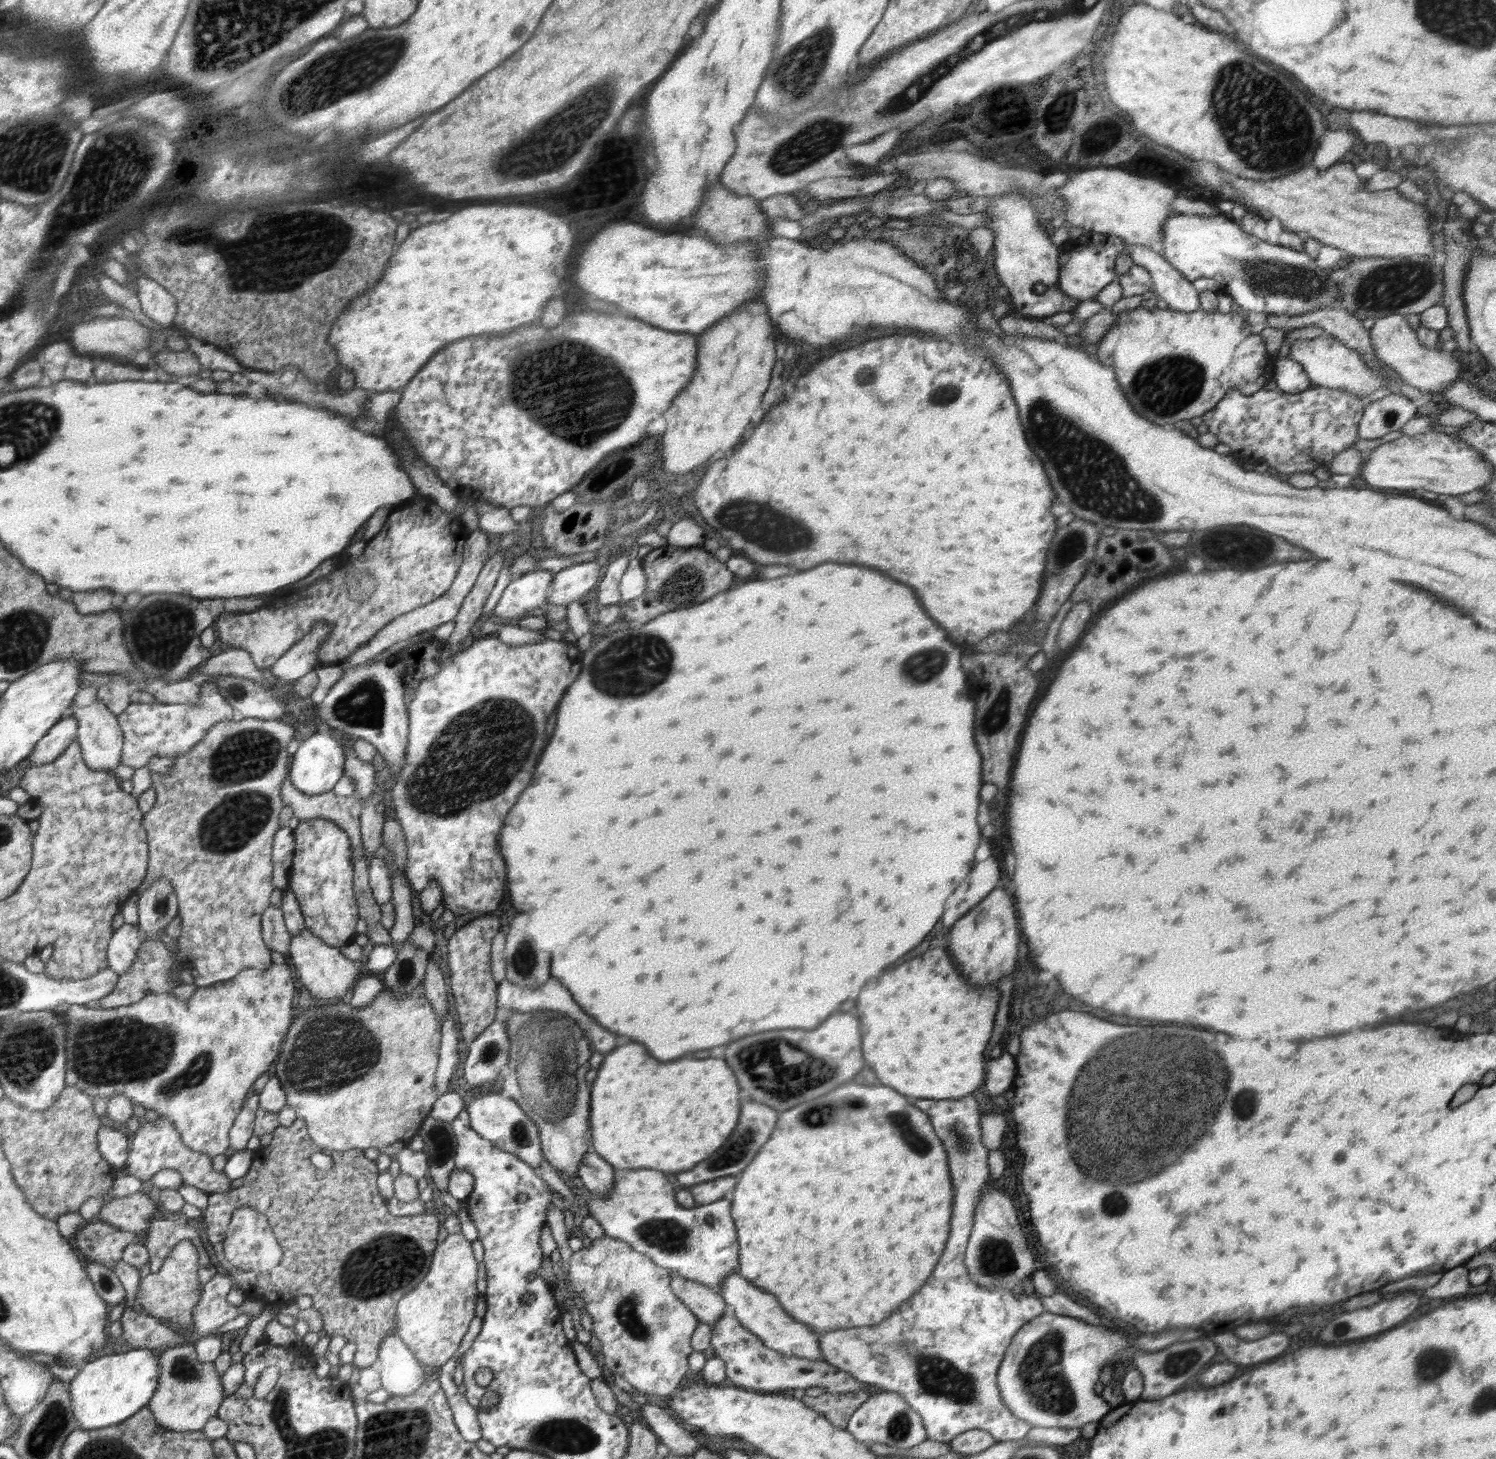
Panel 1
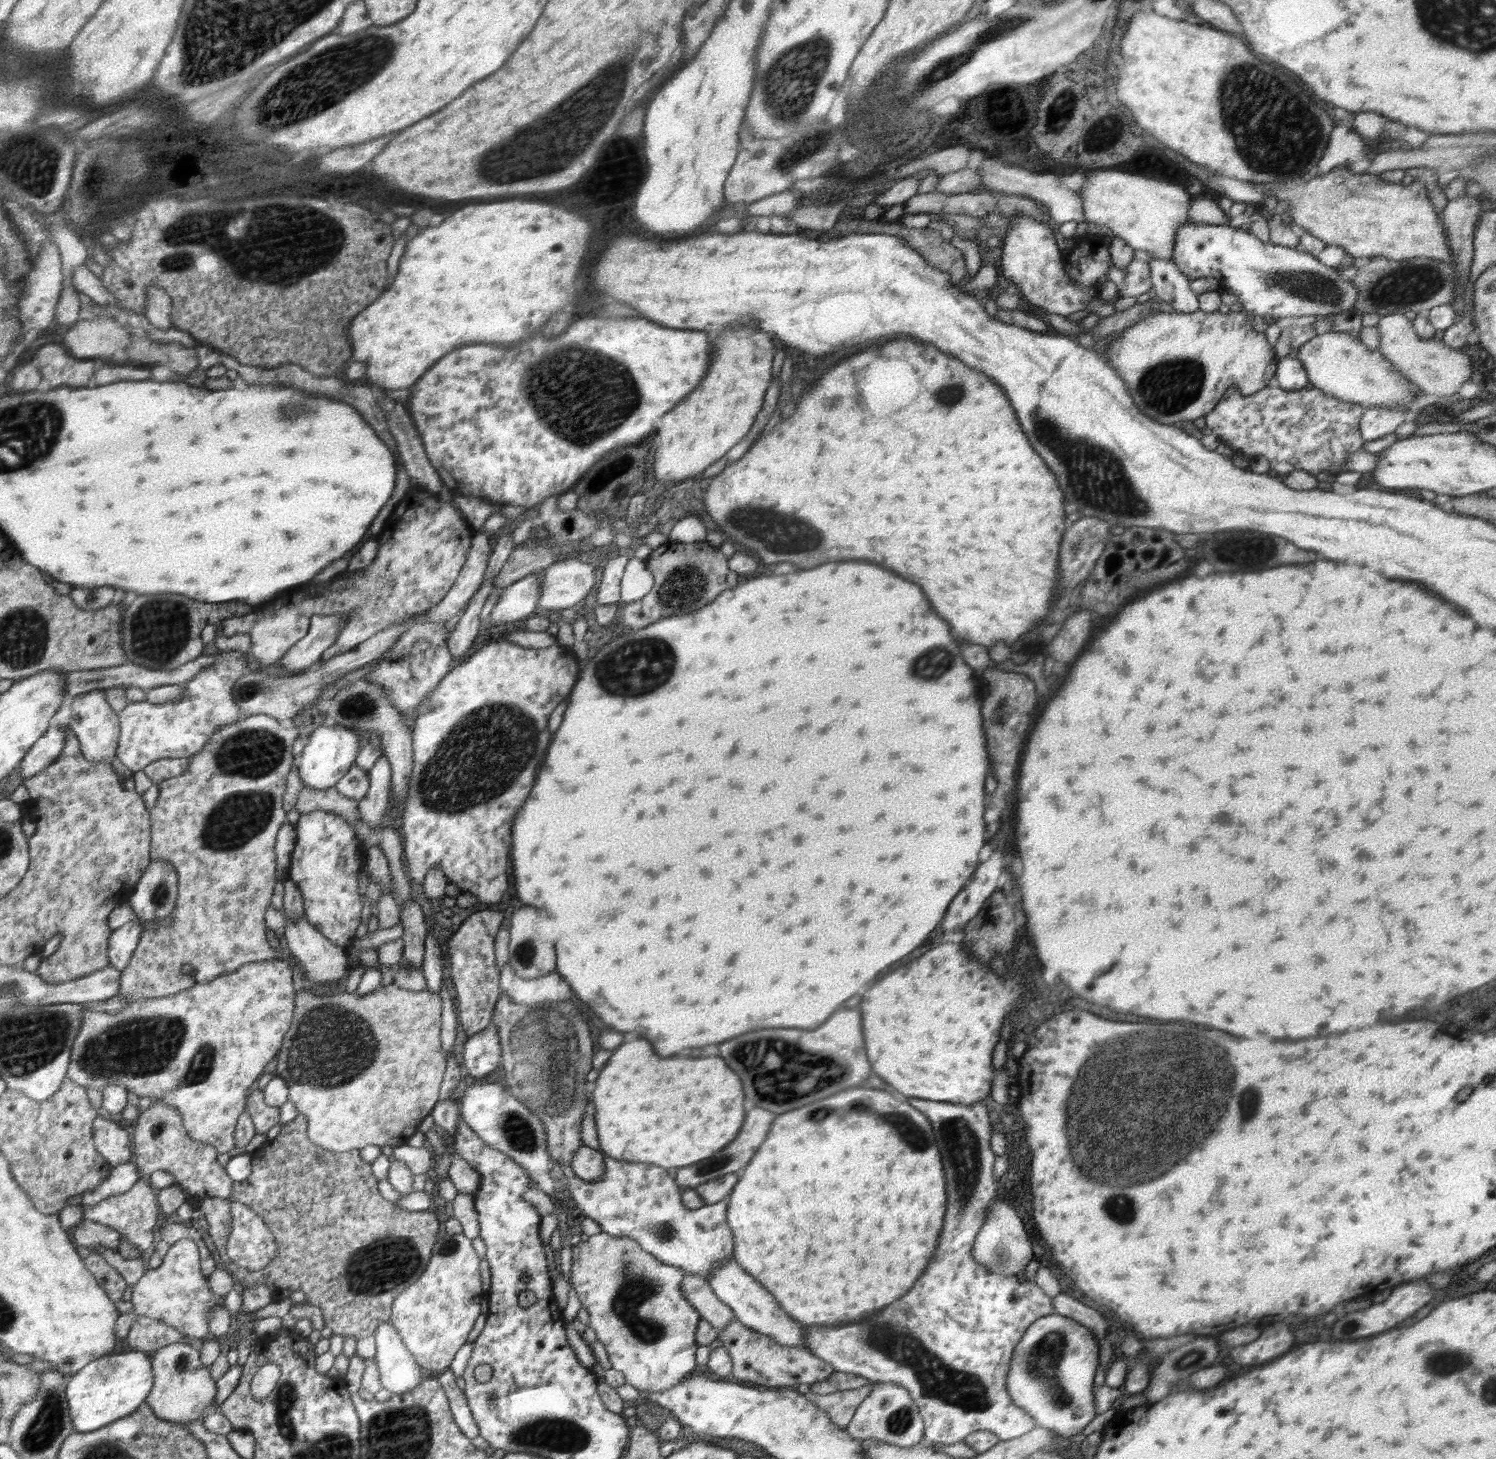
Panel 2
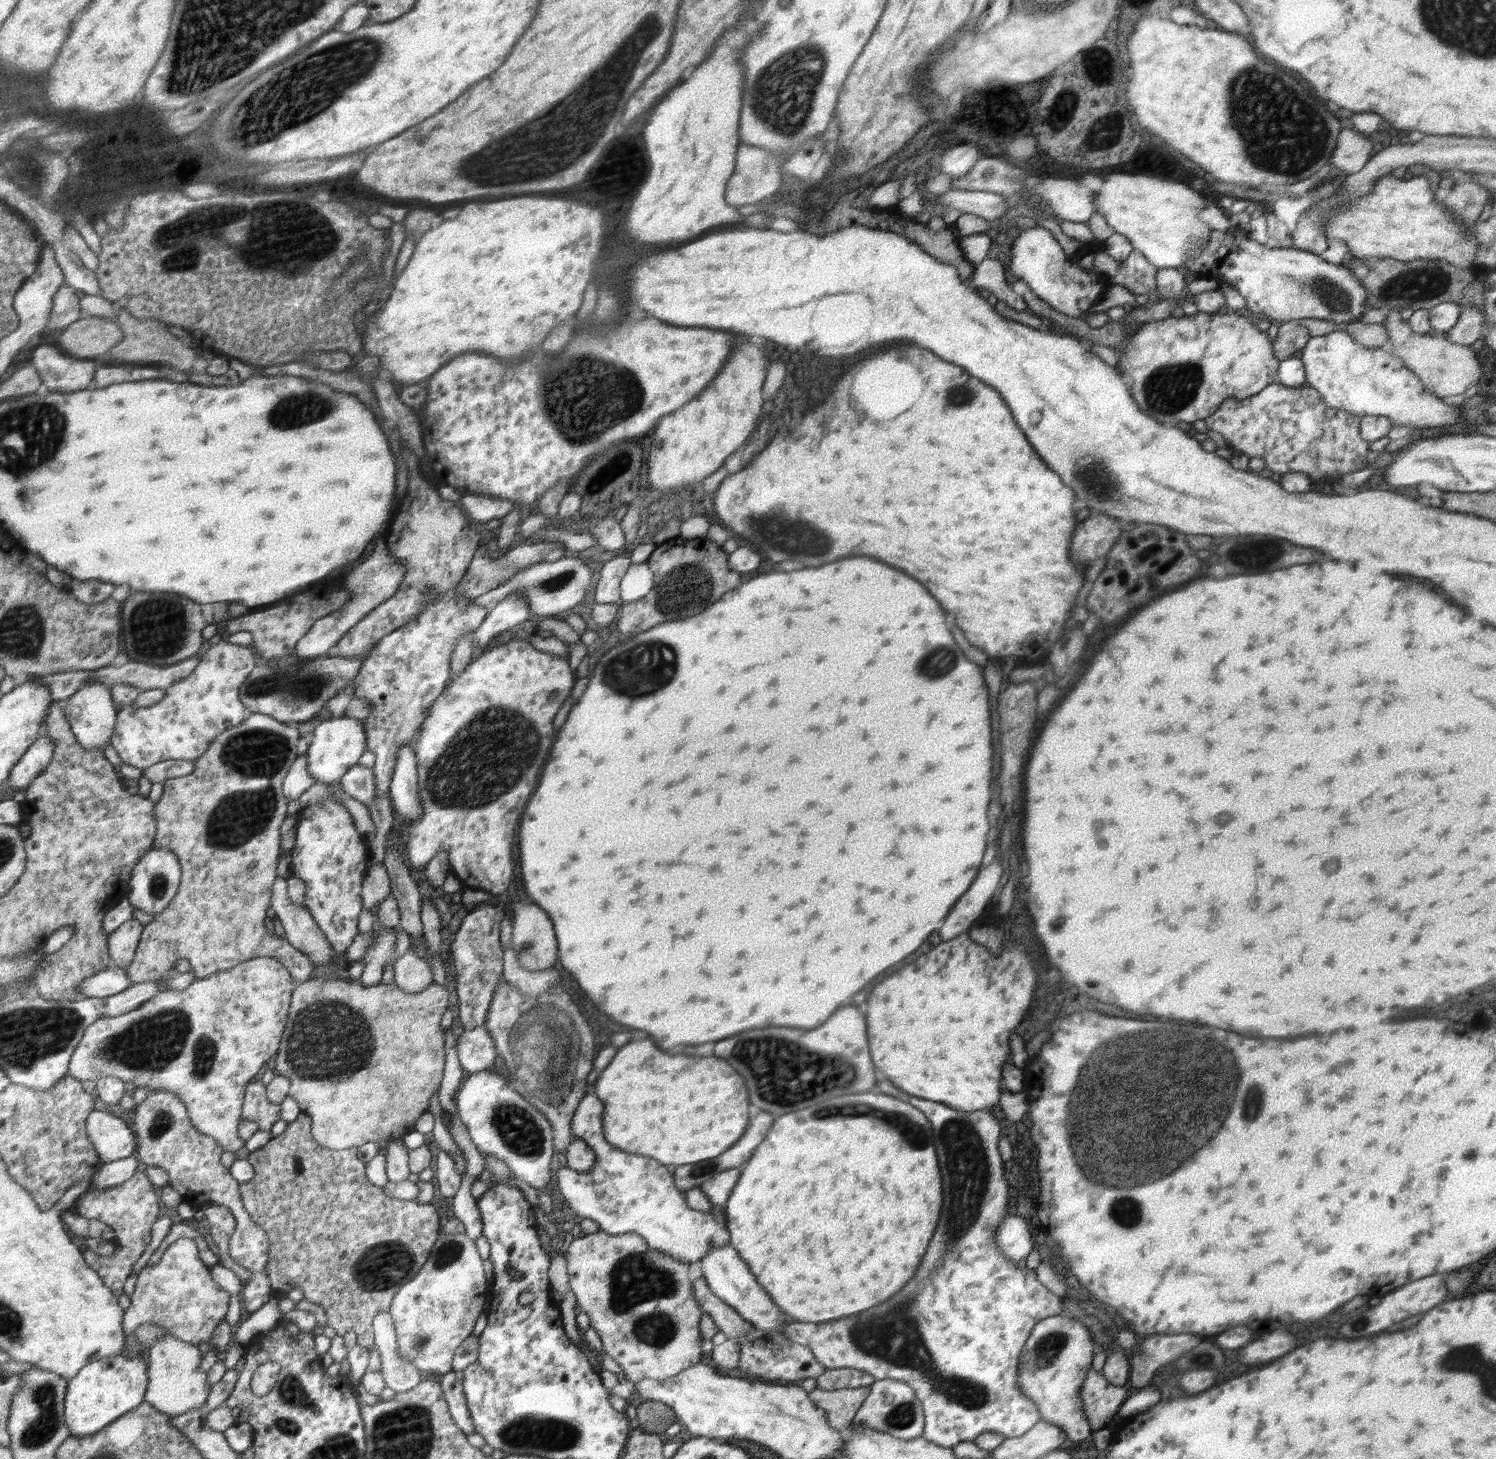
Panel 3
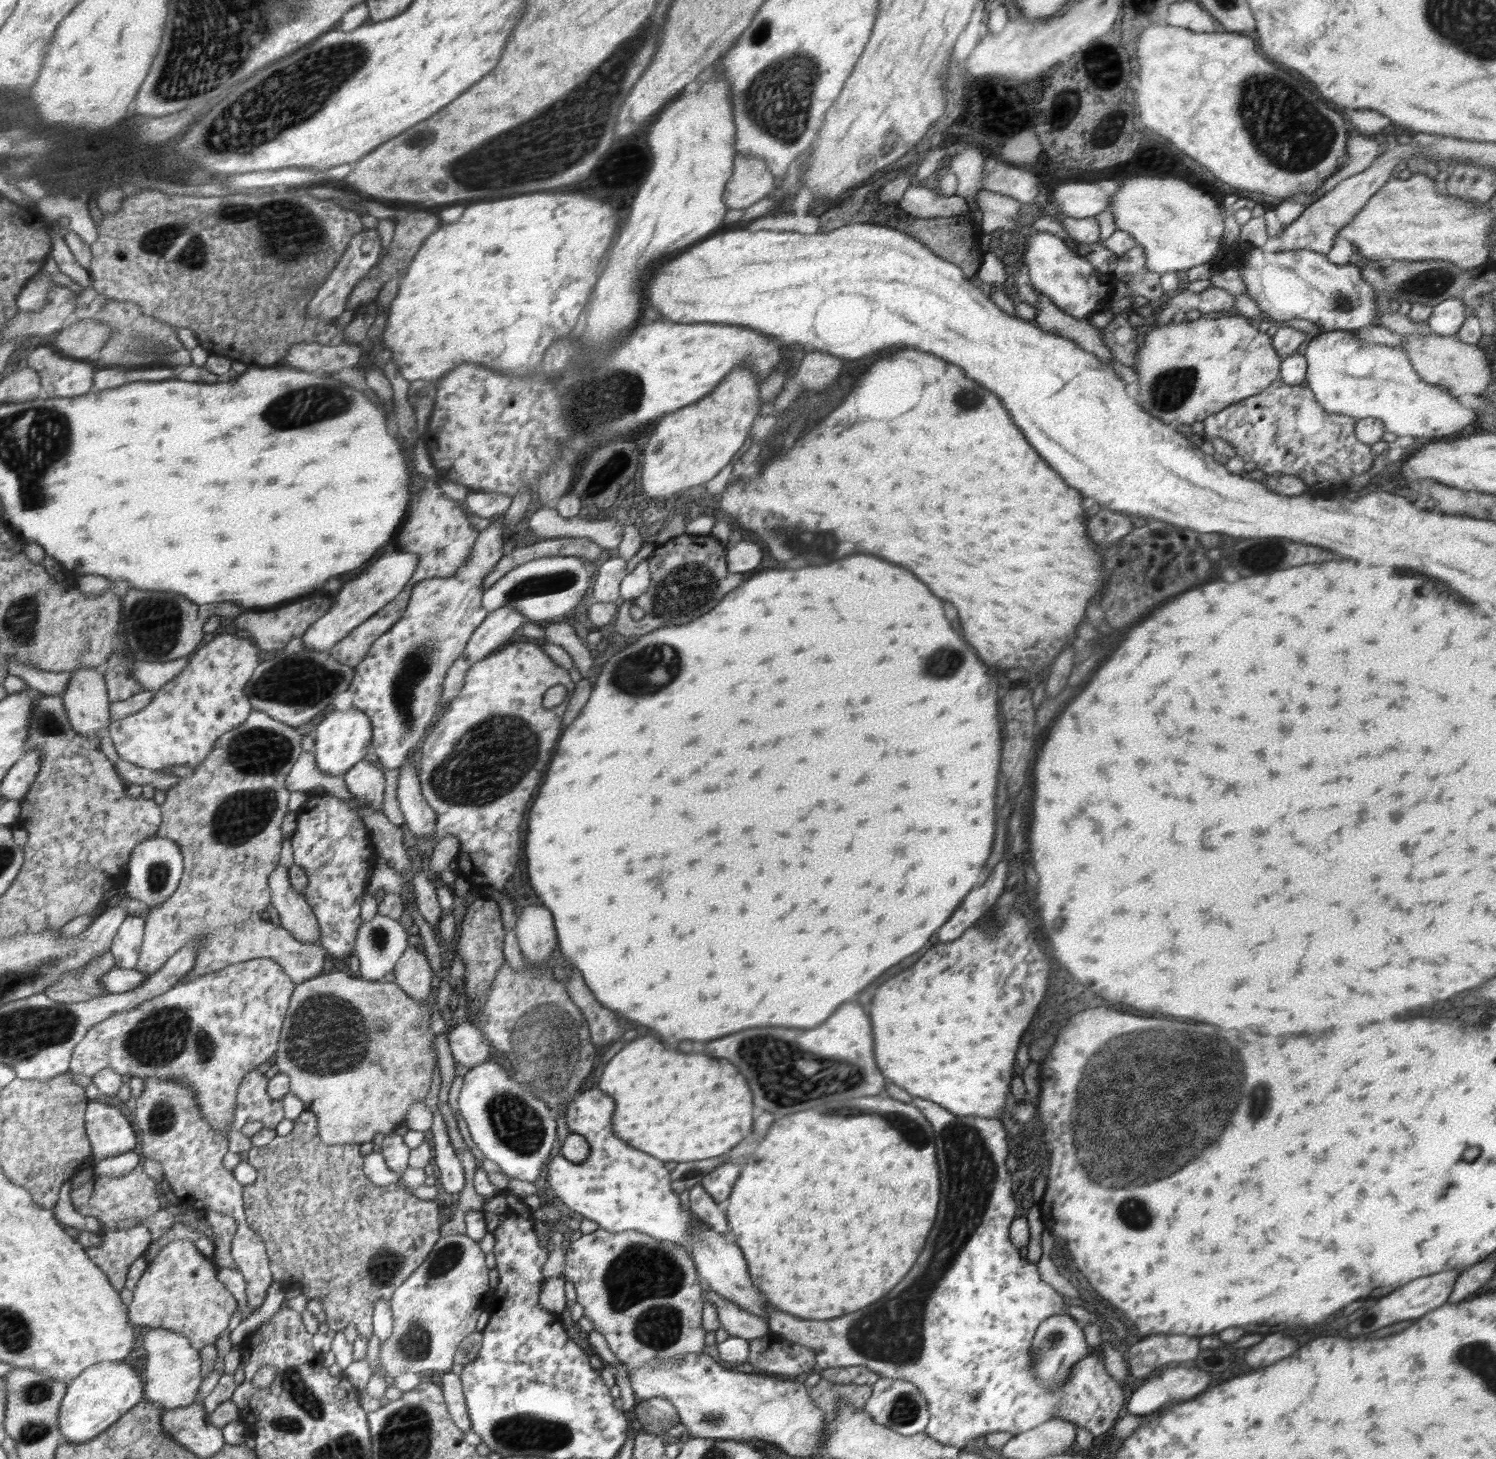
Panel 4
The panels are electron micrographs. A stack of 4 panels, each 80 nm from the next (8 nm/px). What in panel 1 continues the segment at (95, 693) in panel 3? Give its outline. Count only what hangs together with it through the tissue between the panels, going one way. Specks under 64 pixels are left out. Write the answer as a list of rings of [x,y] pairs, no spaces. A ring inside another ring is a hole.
[[[95,699],[94,702],[79,704],[78,700],[72,706],[73,715],[78,721],[77,739],[82,748],[83,758],[92,770],[112,770],[121,764],[123,751],[123,738],[121,728],[115,714],[112,714],[102,702]]]

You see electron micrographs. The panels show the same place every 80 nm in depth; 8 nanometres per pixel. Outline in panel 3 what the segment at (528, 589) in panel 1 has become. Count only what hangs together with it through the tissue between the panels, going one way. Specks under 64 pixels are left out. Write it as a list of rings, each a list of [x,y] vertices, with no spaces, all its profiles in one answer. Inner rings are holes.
[[[517,592],[513,593],[489,608],[487,618],[473,632],[473,645],[476,648],[486,648],[493,638],[532,617],[527,600]]]

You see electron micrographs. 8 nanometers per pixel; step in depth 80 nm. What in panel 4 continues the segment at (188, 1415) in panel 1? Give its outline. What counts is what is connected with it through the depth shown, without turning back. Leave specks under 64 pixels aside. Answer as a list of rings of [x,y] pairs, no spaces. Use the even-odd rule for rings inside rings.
[[[151,1328],[144,1335],[146,1350],[146,1400],[163,1408],[180,1408],[195,1402],[205,1376],[199,1350],[191,1345],[190,1339],[167,1328]]]

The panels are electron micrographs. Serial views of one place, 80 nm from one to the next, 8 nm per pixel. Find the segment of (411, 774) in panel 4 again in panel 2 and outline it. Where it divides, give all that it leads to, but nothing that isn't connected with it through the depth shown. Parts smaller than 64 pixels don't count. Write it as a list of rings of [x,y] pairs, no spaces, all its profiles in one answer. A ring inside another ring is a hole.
[[[366,677],[358,678],[356,682],[346,684],[331,699],[325,714],[327,714],[328,723],[350,726],[352,730],[360,731],[360,734],[364,734],[366,730],[379,734],[379,738],[382,738],[383,744],[385,744],[381,752],[386,751],[386,757],[390,759],[392,802],[404,804],[407,799],[407,782],[411,777],[413,763],[411,731],[405,723],[400,709],[389,699],[385,690],[369,683]]]

